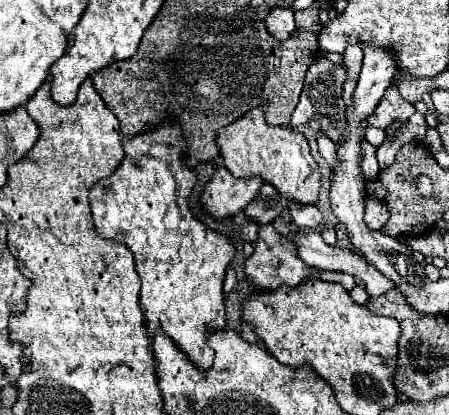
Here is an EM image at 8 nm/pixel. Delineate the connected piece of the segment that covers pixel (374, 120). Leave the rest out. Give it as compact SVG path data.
M389 86L385 90L385 96L381 98L379 106L375 108L375 112L369 116L369 126L375 126L375 128L387 128L389 124L393 122L399 122L399 120L407 120L411 118L415 112L413 104L405 102L399 94L397 88Z

